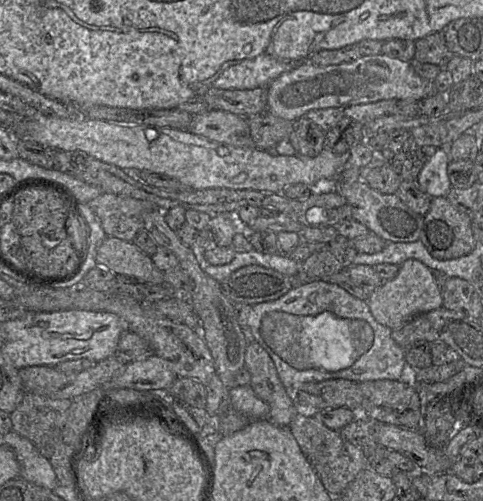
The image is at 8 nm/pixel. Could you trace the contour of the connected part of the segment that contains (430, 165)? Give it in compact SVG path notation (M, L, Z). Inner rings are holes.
M445 147L428 150L428 159L417 177L419 188L431 198L448 194L451 184L447 175L449 154Z

